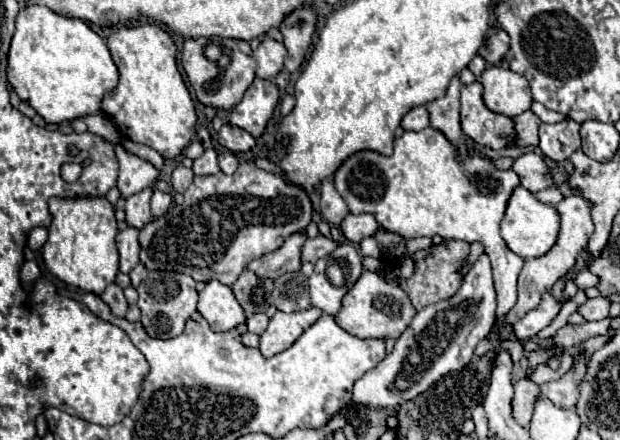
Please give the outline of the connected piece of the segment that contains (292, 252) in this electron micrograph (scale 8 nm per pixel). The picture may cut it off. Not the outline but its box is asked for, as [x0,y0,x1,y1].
[247,231,307,277]

